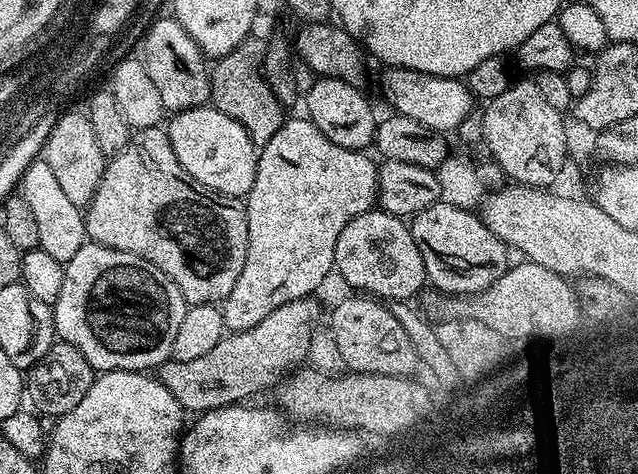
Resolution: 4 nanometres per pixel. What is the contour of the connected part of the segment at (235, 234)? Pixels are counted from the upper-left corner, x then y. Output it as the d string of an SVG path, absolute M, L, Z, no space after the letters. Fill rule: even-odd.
M161 125L135 129L131 133L126 147L107 161L104 176L100 180L89 206L85 207L84 217L86 236L89 241L99 242L101 246L108 248L132 252L136 256L148 260L148 264L156 264L156 268L160 268L160 272L164 272L164 276L168 276L176 284L176 288L180 288L184 300L190 306L221 303L222 299L228 296L228 292L232 292L232 288L236 288L236 280L240 280L240 272L244 272L244 260L248 256L248 216L246 215L245 201L242 198L233 198L231 194L213 193L207 190L204 184L200 184L192 176L188 176L188 172L184 172L184 164L180 164L180 160L176 160L176 152L172 152L170 138Z

